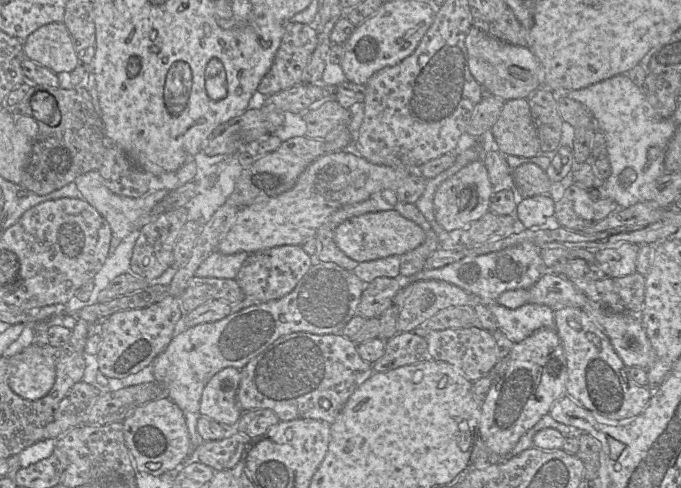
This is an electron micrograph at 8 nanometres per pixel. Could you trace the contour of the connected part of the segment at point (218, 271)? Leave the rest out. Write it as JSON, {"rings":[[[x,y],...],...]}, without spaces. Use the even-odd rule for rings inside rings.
{"rings":[[[215,251],[201,263],[194,277],[235,279],[248,256],[247,252],[225,255]]]}

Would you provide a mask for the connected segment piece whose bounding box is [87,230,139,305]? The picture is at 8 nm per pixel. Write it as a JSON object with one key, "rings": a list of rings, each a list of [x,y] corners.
{"rings":[[[139,230],[130,232],[117,246],[113,253],[109,253],[102,268],[94,276],[93,290],[87,304],[97,302],[98,294],[104,290],[113,279],[129,272],[133,247],[139,235]]]}

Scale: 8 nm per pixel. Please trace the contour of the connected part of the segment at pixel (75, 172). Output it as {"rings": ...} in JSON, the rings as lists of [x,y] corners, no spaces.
{"rings":[[[38,85],[38,86],[43,86],[41,91],[48,92],[48,94],[51,94],[56,99],[57,106],[58,106],[59,111],[61,113],[61,121],[56,126],[49,126],[46,123],[38,122],[38,125],[39,125],[38,132],[32,142],[31,153],[30,153],[28,162],[25,166],[21,183],[19,185],[23,186],[26,190],[33,192],[37,195],[46,195],[46,194],[49,194],[55,190],[58,190],[58,189],[64,187],[65,185],[67,185],[69,183],[74,182],[74,180],[82,174],[85,174],[85,173],[92,171],[92,170],[98,170],[103,162],[107,138],[105,136],[104,126],[103,126],[103,122],[101,120],[101,117],[95,112],[91,95],[89,94],[89,92],[87,91],[87,89],[85,87],[80,86],[80,87],[73,87],[72,89],[63,89],[61,87],[51,87],[49,85]]]}

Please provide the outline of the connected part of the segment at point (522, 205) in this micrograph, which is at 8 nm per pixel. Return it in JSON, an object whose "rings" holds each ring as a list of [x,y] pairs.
{"rings":[[[549,195],[520,198],[514,217],[525,228],[544,224],[548,217],[554,215],[555,201]]]}

